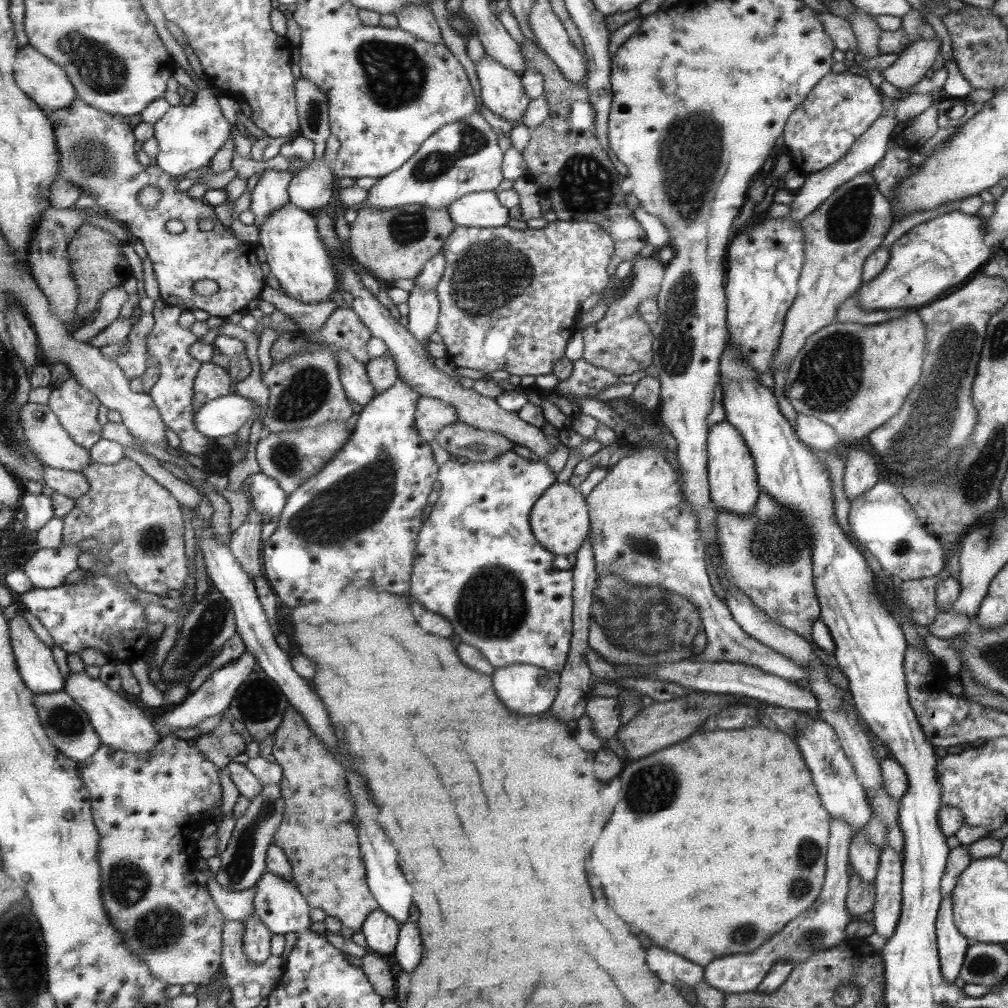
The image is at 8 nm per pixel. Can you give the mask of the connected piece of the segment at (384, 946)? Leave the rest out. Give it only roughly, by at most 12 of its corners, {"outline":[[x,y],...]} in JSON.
{"outline":[[377,908],[360,931],[373,952],[392,954],[400,925]]}

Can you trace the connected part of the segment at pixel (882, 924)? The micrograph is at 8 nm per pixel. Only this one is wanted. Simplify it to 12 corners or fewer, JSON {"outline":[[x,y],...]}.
{"outline":[[881,849],[874,886],[873,930],[887,940],[903,904],[903,866]]}

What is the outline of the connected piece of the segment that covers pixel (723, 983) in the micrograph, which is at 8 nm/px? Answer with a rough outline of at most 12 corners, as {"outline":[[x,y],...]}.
{"outline":[[852,828],[829,829],[815,904],[753,952],[712,960],[704,981],[754,992],[777,960],[791,968],[847,940]]}

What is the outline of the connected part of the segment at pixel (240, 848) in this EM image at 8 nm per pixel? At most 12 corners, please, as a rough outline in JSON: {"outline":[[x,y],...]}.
{"outline":[[261,786],[236,820],[217,884],[255,886],[285,811],[280,787]]}

